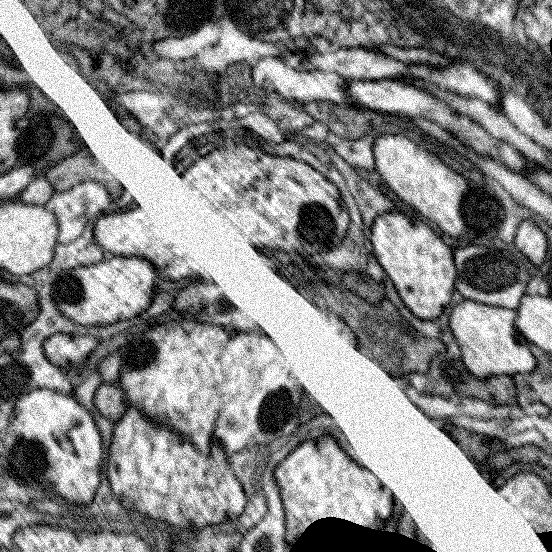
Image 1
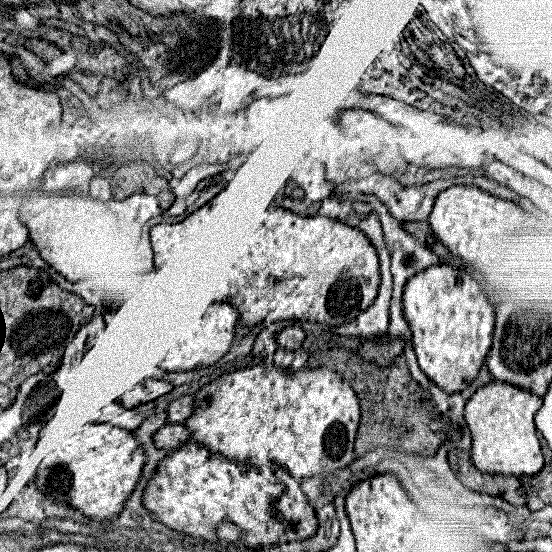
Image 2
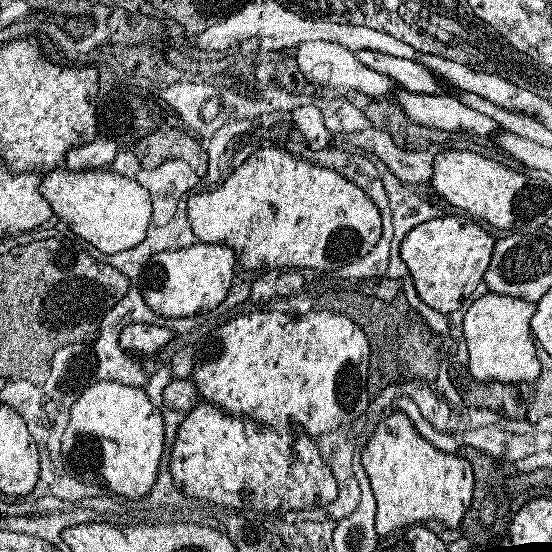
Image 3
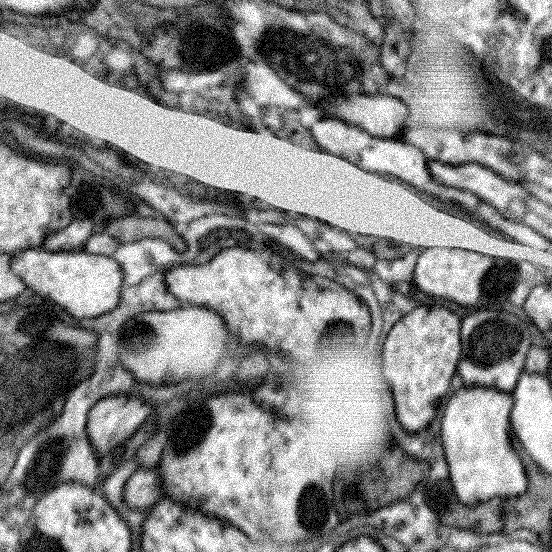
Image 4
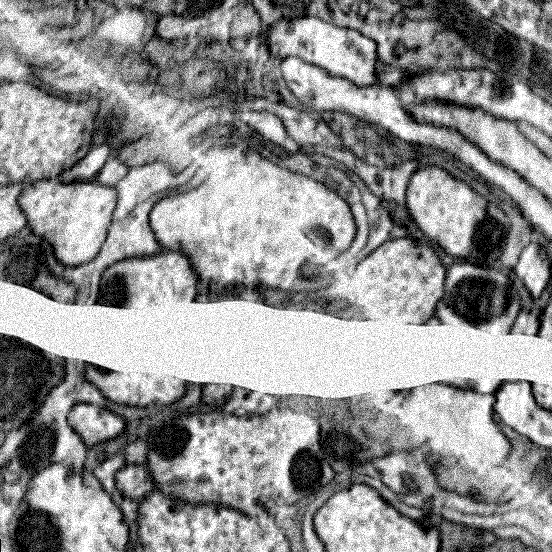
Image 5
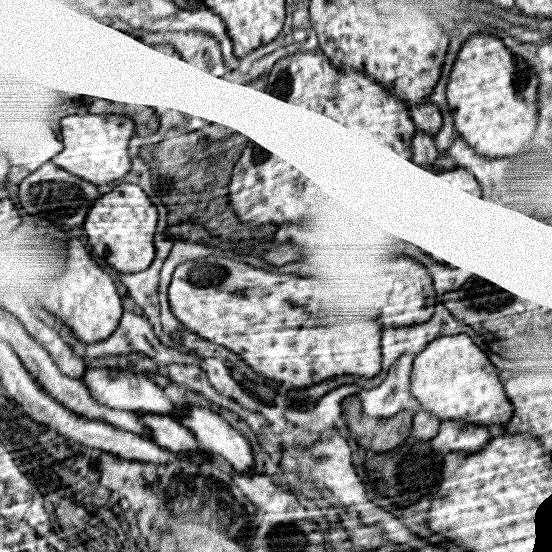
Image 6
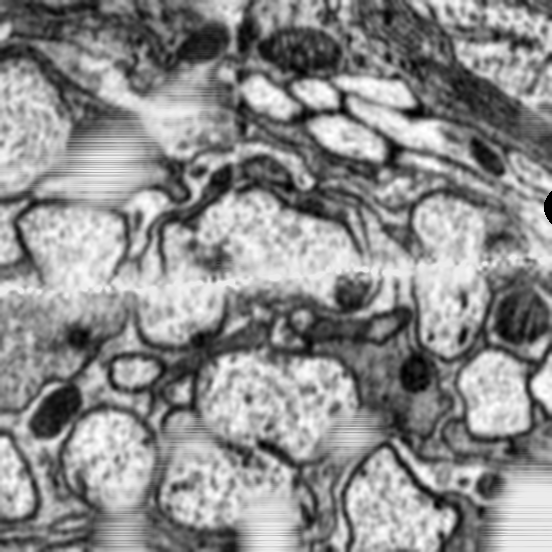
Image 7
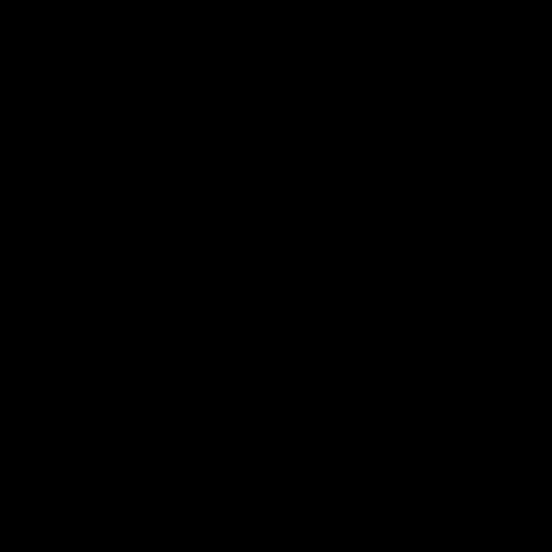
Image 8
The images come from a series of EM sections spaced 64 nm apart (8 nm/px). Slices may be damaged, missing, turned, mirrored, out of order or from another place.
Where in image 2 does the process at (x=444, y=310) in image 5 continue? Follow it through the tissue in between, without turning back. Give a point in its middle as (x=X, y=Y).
(x=531, y=349)

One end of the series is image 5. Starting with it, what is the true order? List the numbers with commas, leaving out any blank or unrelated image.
5, 4, 1, 3, 2, 6, 7

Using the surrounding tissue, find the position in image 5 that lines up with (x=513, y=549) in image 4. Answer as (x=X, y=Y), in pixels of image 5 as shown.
(x=516, y=517)

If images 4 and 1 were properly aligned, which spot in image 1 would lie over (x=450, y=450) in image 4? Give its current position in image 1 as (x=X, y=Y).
(x=458, y=339)

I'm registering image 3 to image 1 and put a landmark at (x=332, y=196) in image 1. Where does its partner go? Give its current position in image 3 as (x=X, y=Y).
(x=363, y=217)

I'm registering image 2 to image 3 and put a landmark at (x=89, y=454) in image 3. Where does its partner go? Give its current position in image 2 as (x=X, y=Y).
(x=57, y=480)

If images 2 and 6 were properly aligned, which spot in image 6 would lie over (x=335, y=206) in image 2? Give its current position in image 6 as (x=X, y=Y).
(x=201, y=345)

